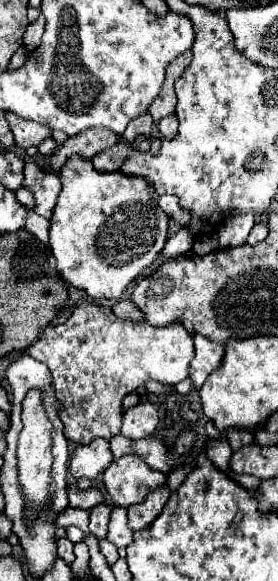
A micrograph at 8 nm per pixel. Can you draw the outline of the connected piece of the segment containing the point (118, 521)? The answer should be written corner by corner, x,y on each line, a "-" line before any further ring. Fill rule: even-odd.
113,507
107,539
117,547
127,547
133,541
133,531
127,525
127,509
125,507

